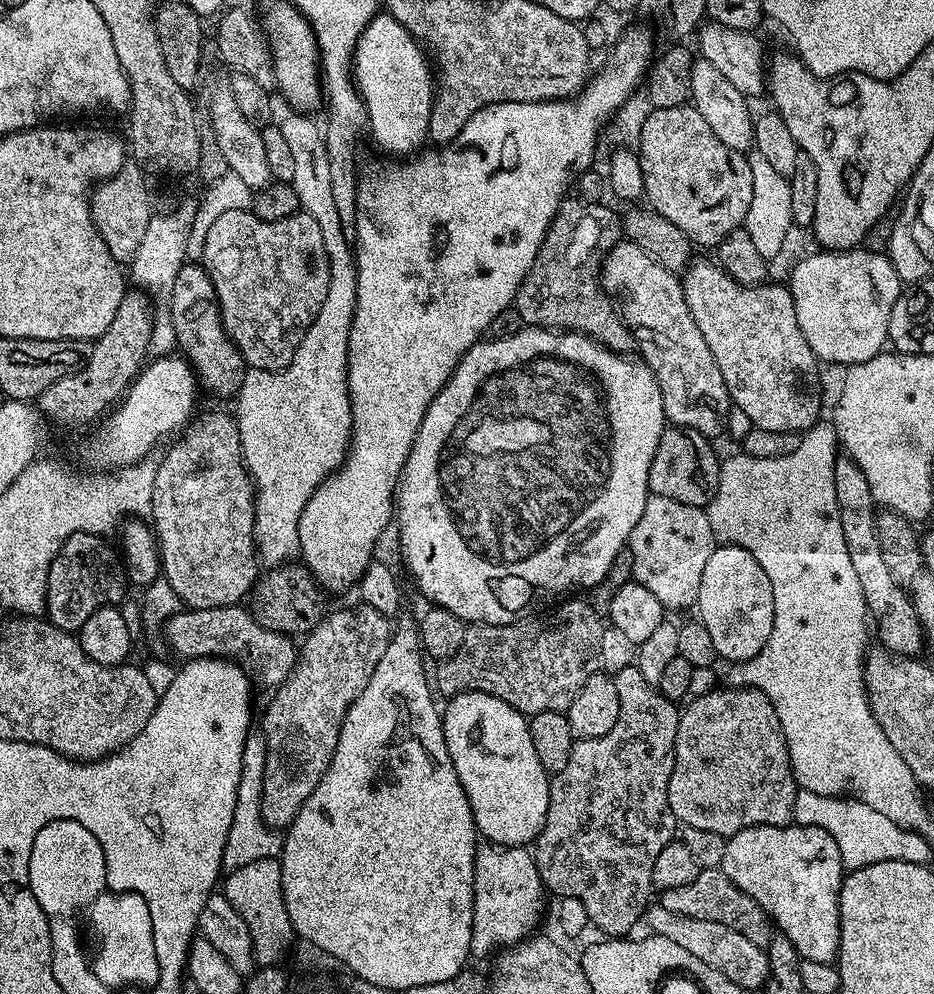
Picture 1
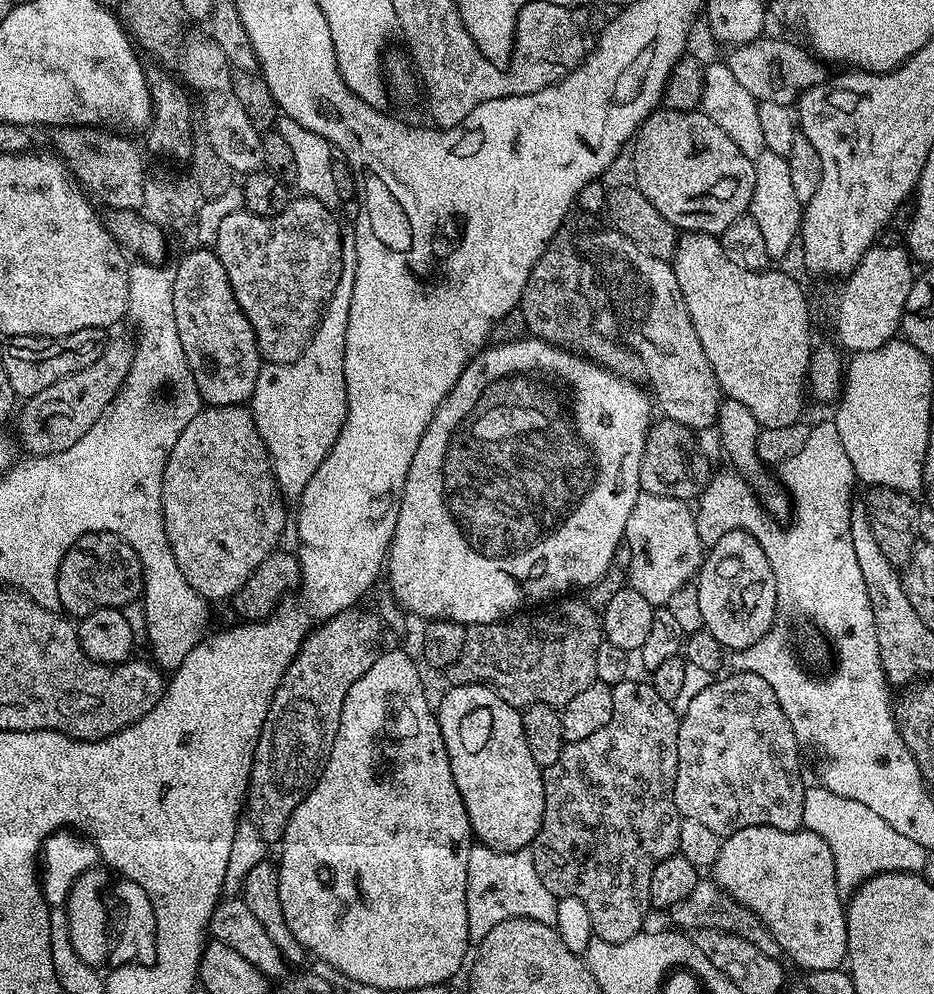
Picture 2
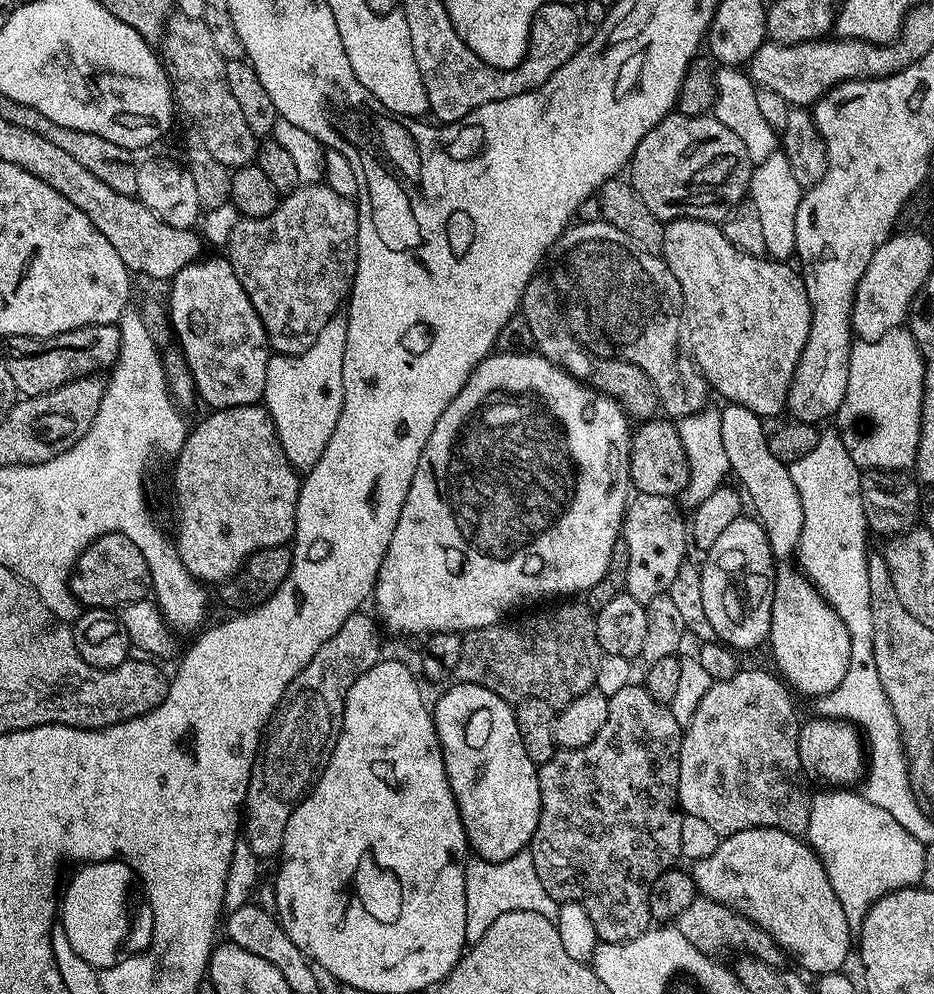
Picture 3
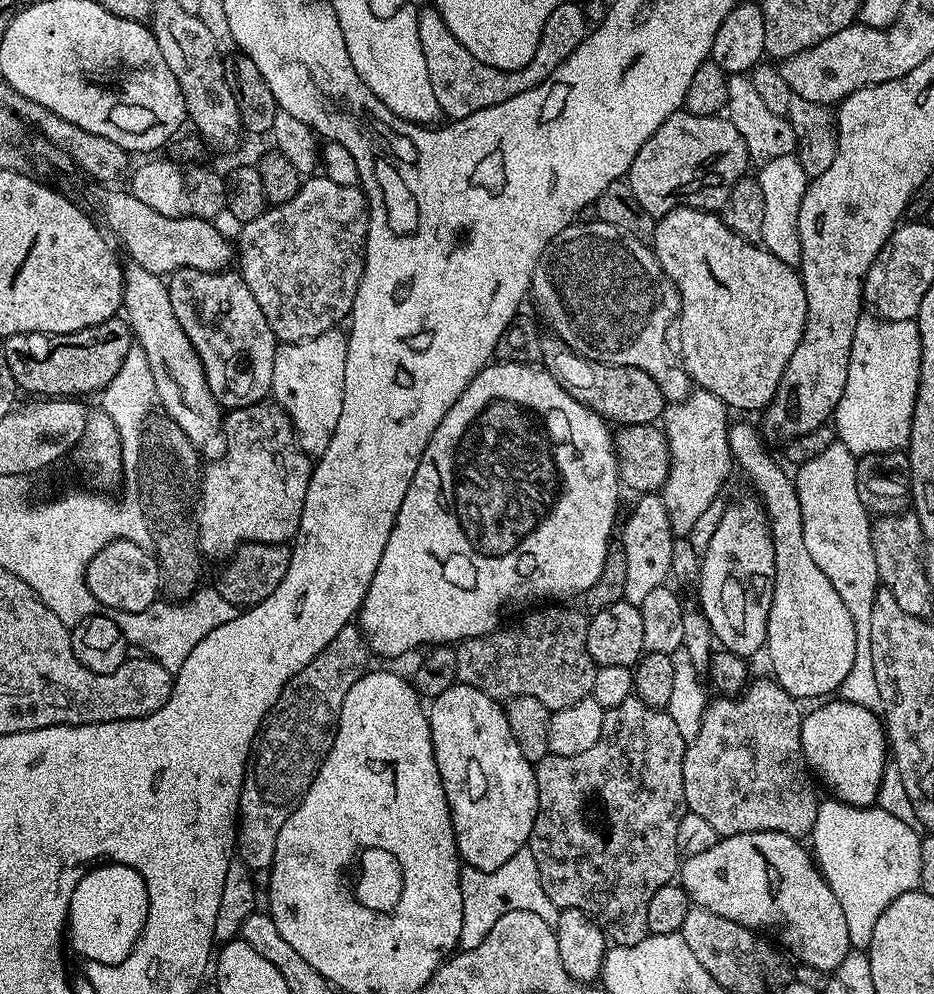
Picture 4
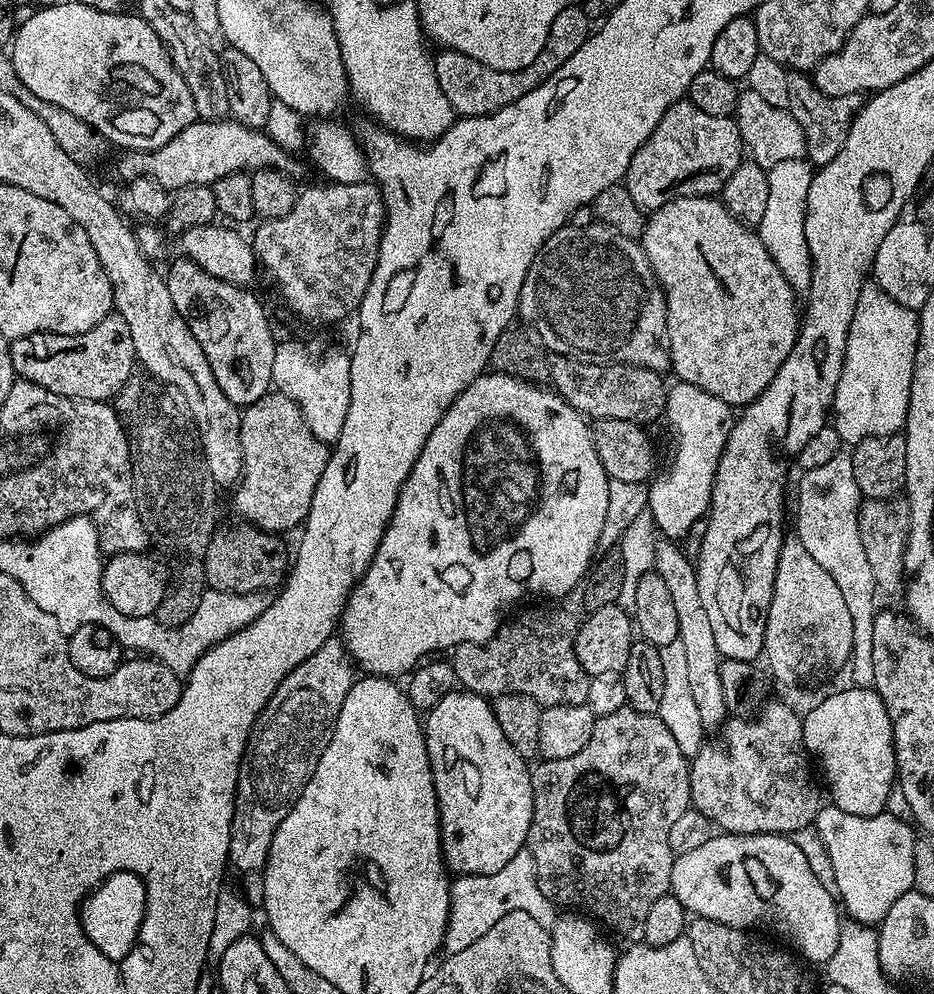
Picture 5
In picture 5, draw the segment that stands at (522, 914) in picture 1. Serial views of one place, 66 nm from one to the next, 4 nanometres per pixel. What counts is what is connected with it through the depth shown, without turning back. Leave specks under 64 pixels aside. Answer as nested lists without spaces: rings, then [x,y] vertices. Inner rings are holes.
[[[527,848],[521,849],[502,870],[494,870],[494,874],[485,876],[459,875],[451,881],[451,886],[452,910],[444,935],[449,953],[467,950],[471,944],[478,942],[478,938],[482,938],[482,934],[486,934],[486,930],[490,930],[490,926],[494,926],[494,922],[498,922],[498,918],[511,912],[530,914],[538,926],[549,930],[556,924],[558,908],[542,894],[538,886],[537,866]]]

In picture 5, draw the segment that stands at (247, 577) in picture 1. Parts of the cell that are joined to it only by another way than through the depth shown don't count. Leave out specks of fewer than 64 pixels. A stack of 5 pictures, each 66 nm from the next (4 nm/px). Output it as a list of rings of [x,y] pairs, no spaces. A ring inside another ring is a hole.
[[[270,390],[258,398],[258,402],[247,405],[240,413],[240,456],[244,466],[232,496],[232,508],[240,515],[237,517],[264,532],[285,534],[291,528],[299,529],[308,517],[310,502],[314,502],[314,490],[318,490],[318,478],[322,478],[322,470],[326,470],[329,451],[329,445],[314,438],[310,426],[306,426],[300,405],[288,396]]]

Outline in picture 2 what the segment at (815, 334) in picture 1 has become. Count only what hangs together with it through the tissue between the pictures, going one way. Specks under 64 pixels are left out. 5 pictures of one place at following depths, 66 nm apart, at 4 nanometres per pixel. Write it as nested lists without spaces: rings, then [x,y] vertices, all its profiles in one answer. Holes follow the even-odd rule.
[[[873,246],[865,252],[856,269],[848,273],[836,296],[836,340],[841,349],[852,352],[876,352],[897,335],[904,316],[906,298],[912,289],[914,260],[903,247]]]

